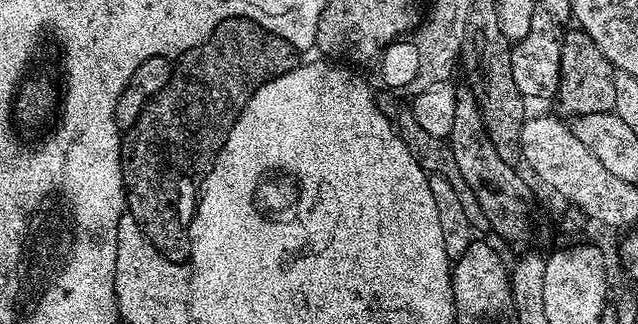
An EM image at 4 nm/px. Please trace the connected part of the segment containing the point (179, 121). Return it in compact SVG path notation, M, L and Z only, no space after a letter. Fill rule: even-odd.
M239 16L221 22L204 44L184 52L165 90L141 110L123 145L126 211L165 258L183 264L191 259L191 220L201 185L229 130L253 94L269 80L297 67L297 50L285 38Z

